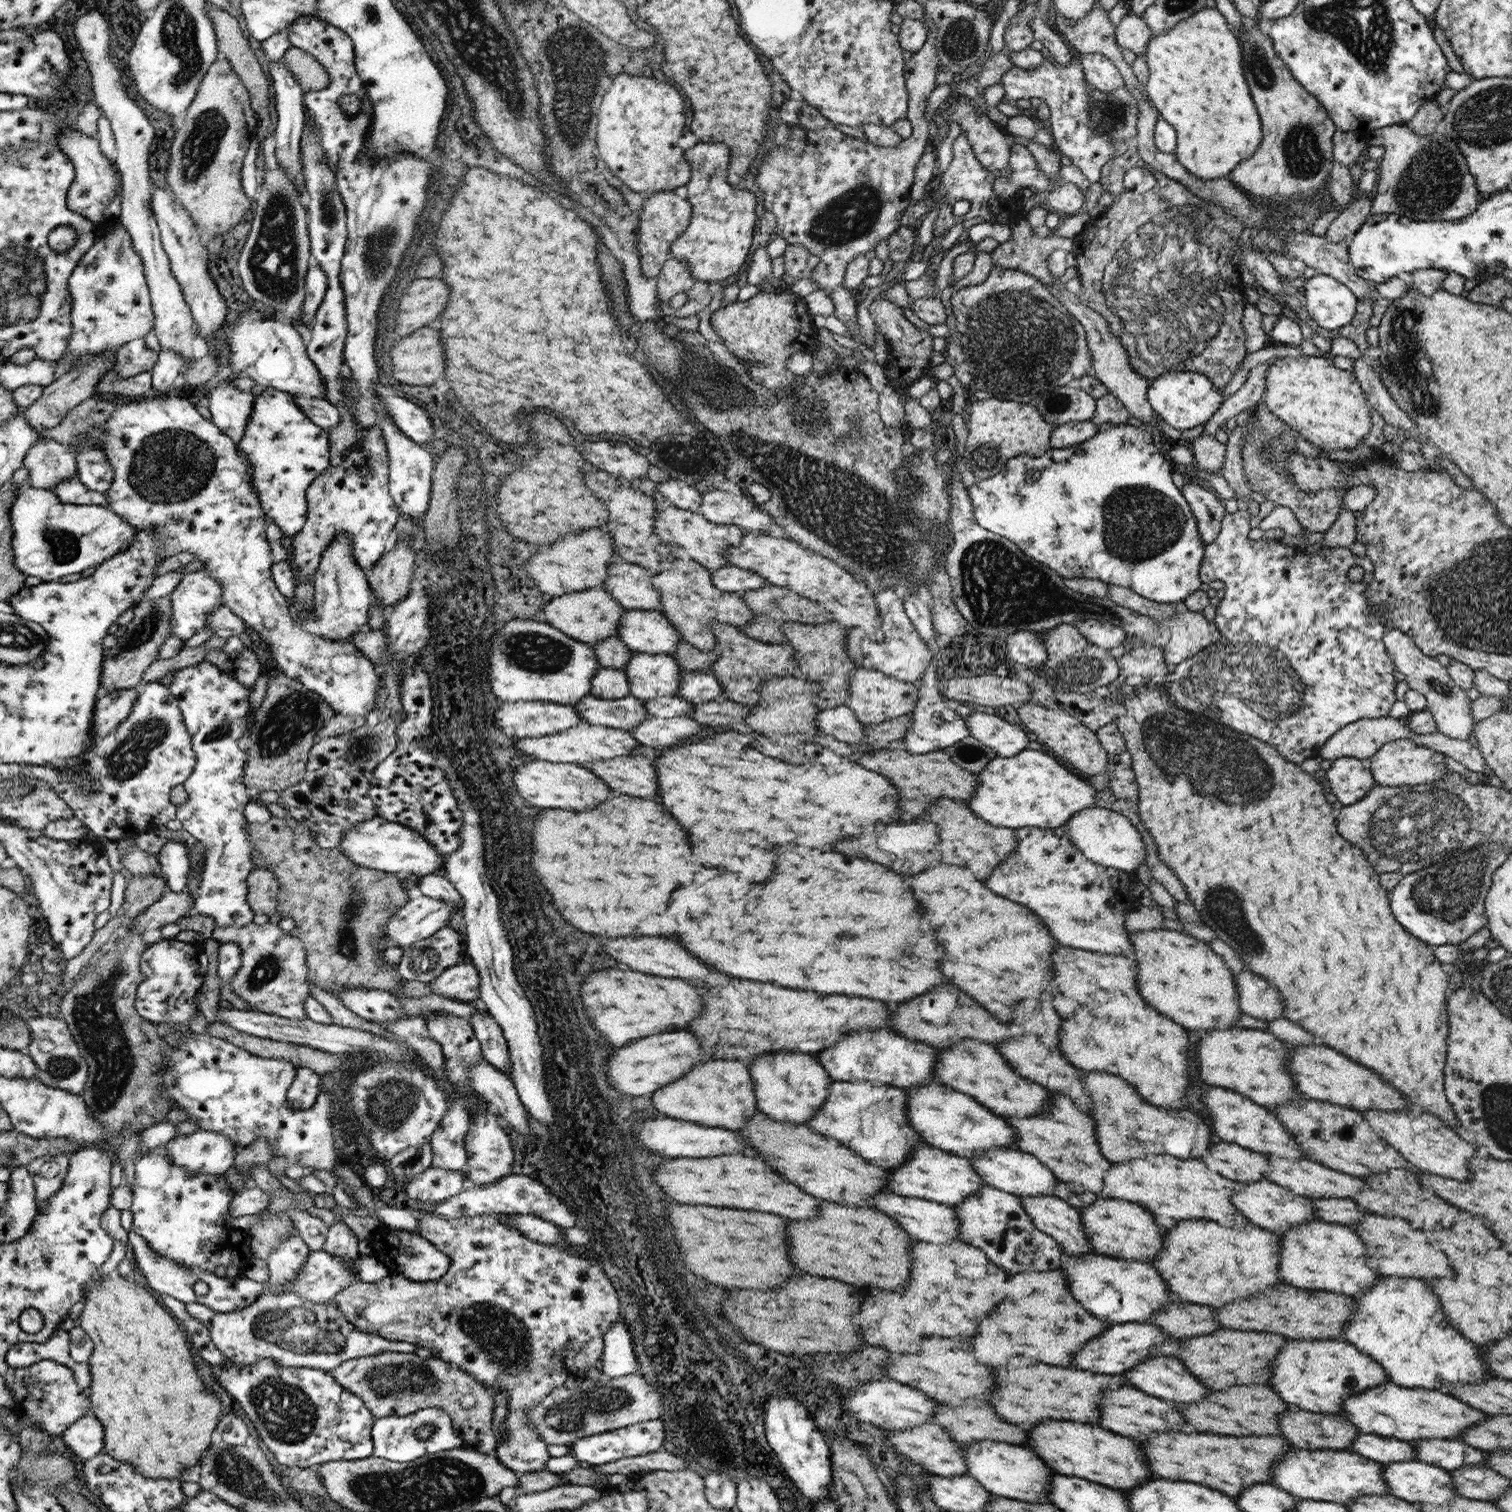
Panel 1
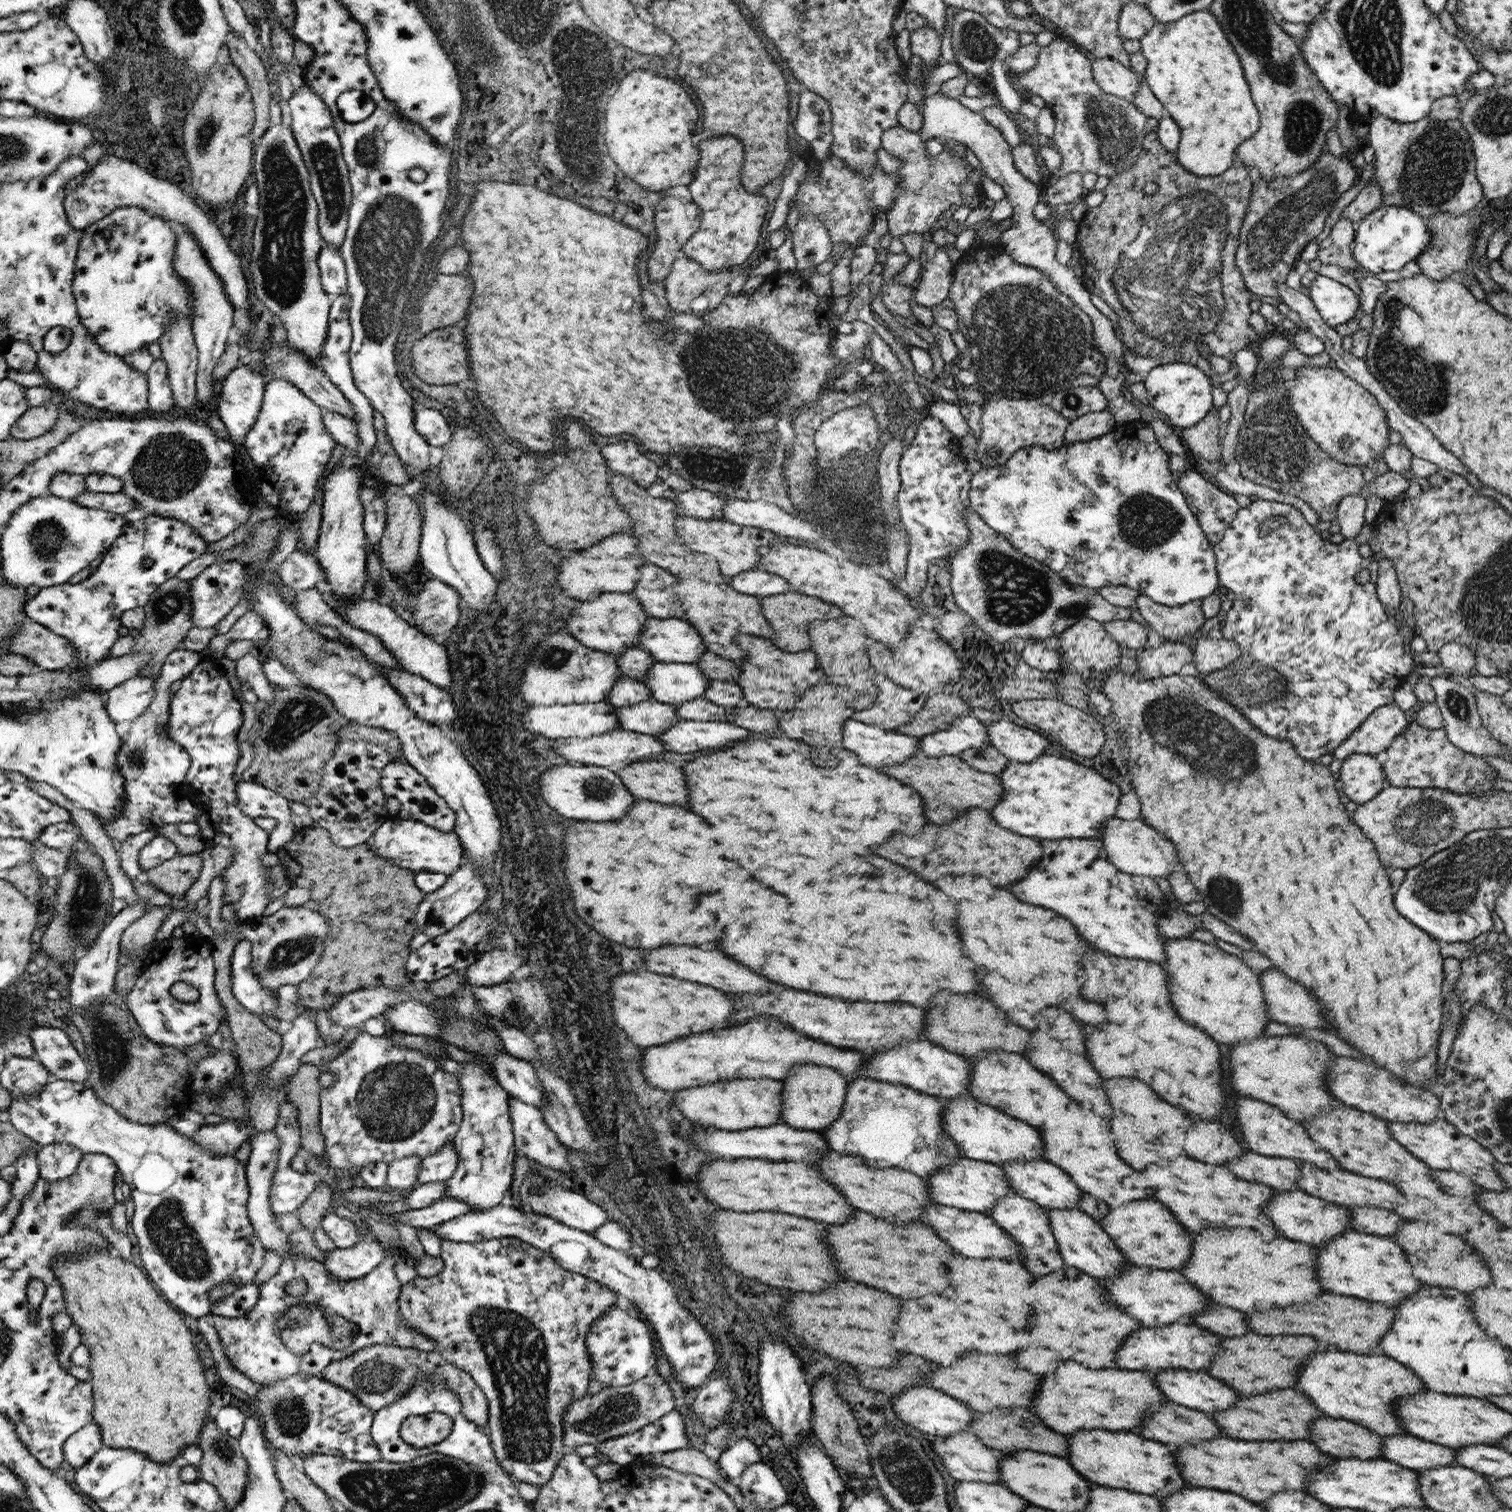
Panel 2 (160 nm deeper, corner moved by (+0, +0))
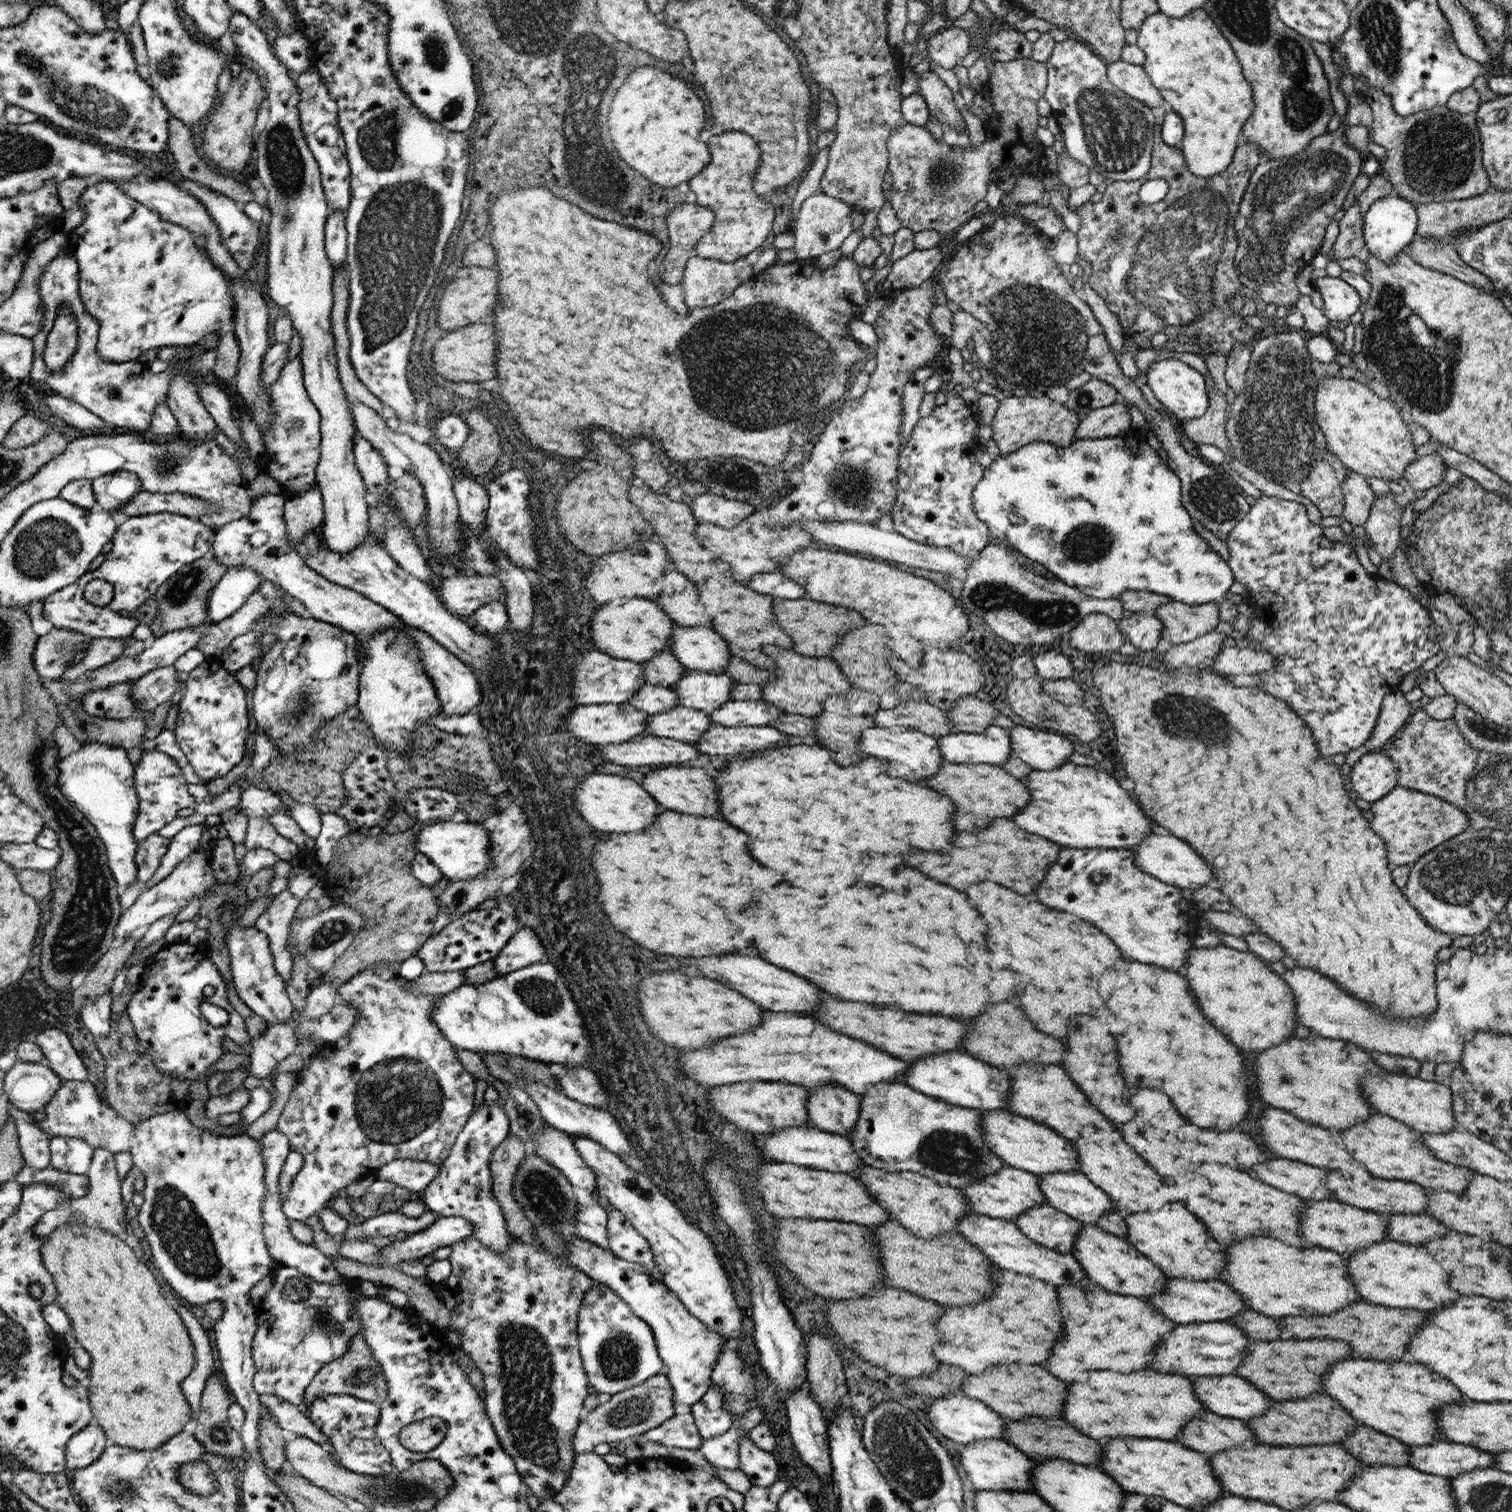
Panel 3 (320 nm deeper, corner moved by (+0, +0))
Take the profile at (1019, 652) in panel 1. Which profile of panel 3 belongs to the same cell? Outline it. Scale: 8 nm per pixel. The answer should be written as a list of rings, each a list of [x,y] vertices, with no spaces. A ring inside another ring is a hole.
[[[1036,648],[1032,650],[1033,661],[1038,670],[1037,678],[1048,680],[1070,679],[1074,667],[1069,658],[1065,657],[1057,649],[1043,650]]]

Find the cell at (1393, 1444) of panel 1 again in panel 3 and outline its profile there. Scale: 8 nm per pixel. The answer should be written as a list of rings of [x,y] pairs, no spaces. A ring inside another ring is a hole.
[[[1452,1442],[1411,1445],[1409,1455],[1412,1468],[1449,1479],[1471,1470],[1493,1468],[1495,1465],[1493,1453]]]

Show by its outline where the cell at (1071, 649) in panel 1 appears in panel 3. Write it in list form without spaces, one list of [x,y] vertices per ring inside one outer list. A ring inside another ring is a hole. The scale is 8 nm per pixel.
[[[1094,613],[1086,616],[1068,633],[1067,641],[1070,646],[1086,654],[1116,651],[1126,641],[1125,634],[1119,629],[1119,621],[1112,620],[1112,618],[1104,616],[1104,614]]]

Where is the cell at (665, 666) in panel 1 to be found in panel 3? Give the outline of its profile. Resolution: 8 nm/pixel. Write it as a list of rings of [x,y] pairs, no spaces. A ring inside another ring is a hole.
[[[685,669],[683,678],[671,687],[678,693],[680,705],[704,713],[712,713],[721,704],[732,701],[735,682],[726,673],[710,674],[700,670]]]

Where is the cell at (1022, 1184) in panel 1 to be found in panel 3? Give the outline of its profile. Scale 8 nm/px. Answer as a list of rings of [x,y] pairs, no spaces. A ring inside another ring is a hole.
[[[1082,1172],[1040,1174],[1040,1192],[1046,1204],[1076,1220],[1096,1223],[1105,1212],[1117,1210],[1112,1200]]]

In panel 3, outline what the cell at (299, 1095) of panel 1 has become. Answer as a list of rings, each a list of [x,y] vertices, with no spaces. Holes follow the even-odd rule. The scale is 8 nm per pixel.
[[[376,965],[371,970],[366,970],[362,974],[348,979],[343,986],[337,988],[338,996],[344,1004],[349,1004],[357,1010],[357,1017],[354,1026],[337,1042],[322,1044],[316,1047],[312,1053],[312,1060],[308,1070],[304,1068],[300,1075],[300,1082],[295,1084],[289,1100],[279,1116],[277,1130],[286,1135],[291,1150],[299,1152],[303,1156],[303,1167],[293,1180],[290,1192],[286,1195],[286,1201],[283,1202],[284,1215],[291,1221],[301,1220],[308,1222],[308,1218],[314,1213],[319,1213],[327,1208],[327,1203],[335,1199],[336,1195],[345,1190],[346,1186],[362,1179],[367,1175],[377,1172],[380,1167],[388,1164],[391,1160],[414,1159],[430,1164],[441,1164],[444,1159],[451,1154],[451,1148],[454,1146],[463,1128],[467,1125],[474,1106],[474,1096],[476,1096],[476,1082],[474,1078],[464,1070],[464,1066],[458,1061],[455,1045],[451,1043],[445,1034],[437,1027],[433,1021],[433,1008],[437,1004],[438,996],[425,995],[418,991],[407,991],[409,980],[403,978],[399,973],[399,966],[394,965]]]

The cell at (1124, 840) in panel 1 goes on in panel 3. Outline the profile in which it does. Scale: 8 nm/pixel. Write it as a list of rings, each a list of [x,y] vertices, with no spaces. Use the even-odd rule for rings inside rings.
[[[1151,832],[1131,851],[1138,867],[1166,884],[1173,884],[1180,889],[1190,888],[1190,890],[1198,890],[1201,886],[1215,886],[1216,884],[1214,871],[1209,867],[1209,864],[1204,862],[1200,856],[1196,856],[1196,852],[1176,836]]]

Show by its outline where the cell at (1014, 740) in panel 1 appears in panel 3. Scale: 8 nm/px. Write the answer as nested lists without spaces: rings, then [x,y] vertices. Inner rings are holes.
[[[1016,724],[1009,731],[1013,756],[1020,757],[1036,770],[1063,766],[1074,754],[1076,743],[1069,737]]]

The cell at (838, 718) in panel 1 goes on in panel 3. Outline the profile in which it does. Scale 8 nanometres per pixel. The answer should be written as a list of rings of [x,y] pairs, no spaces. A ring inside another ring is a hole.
[[[867,728],[863,730],[858,748],[863,754],[874,756],[881,762],[881,767],[885,768],[888,776],[892,778],[902,778],[913,783],[920,783],[925,778],[937,774],[941,766],[945,763],[940,752],[937,738],[928,736],[919,730],[892,728]]]

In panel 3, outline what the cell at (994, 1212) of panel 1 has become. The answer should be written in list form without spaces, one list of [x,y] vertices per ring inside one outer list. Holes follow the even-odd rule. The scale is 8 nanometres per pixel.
[[[1048,1204],[1021,1212],[1014,1222],[1030,1240],[1062,1254],[1071,1252],[1083,1227],[1082,1221]]]

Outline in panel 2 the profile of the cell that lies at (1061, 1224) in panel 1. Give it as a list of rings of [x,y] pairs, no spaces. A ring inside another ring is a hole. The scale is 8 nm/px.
[[[1050,1208],[1048,1212],[1049,1223],[1066,1266],[1077,1268],[1088,1276],[1101,1280],[1121,1274],[1121,1268],[1130,1263],[1101,1224],[1084,1211],[1079,1208]]]

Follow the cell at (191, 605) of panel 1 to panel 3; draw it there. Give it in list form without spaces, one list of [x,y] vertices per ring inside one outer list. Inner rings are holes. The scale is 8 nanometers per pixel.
[[[230,566],[212,589],[207,602],[207,623],[216,624],[238,611],[260,587],[260,576],[245,566]]]

